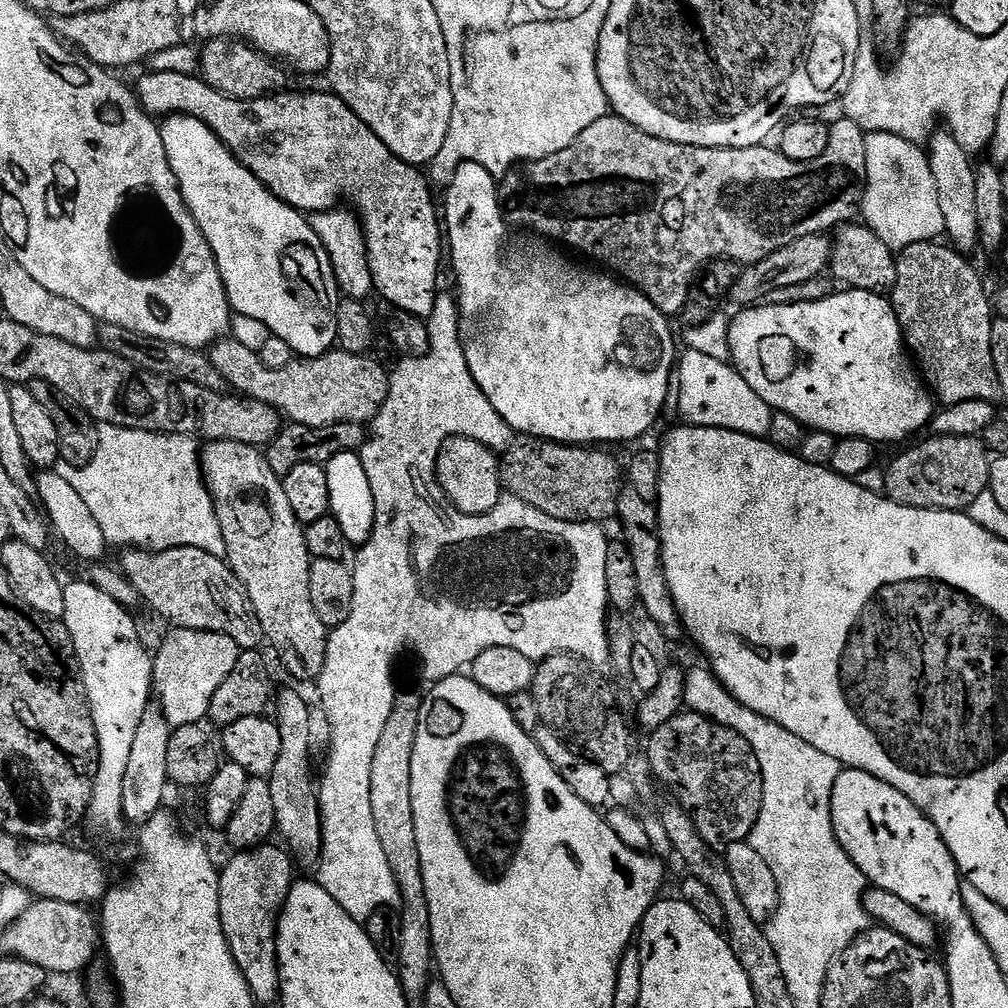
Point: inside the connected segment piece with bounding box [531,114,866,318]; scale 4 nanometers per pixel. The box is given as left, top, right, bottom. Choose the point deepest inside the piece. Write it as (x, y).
(656, 213)

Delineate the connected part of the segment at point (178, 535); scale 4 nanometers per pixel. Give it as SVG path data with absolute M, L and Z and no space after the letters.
M100 424L99 429L100 441L92 461L85 468L75 468L61 463L58 471L86 501L86 507L90 509L90 514L94 514L98 526L102 526L102 534L106 534L109 545L121 544L121 549L145 552L197 548L221 558L227 557L222 526L216 517L212 495L208 493L208 488L204 484L204 473L200 471L200 452L196 437L166 436L119 428L113 424Z

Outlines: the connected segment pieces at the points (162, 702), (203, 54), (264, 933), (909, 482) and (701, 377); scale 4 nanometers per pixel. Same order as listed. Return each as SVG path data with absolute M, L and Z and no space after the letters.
M177 627L171 631L161 642L160 649L154 652L152 683L159 708L164 711L173 729L177 729L187 724L201 723L207 717L214 690L226 682L242 649L234 638L226 638L226 634Z
M212 38L207 43L199 51L198 75L207 84L214 86L214 90L235 100L257 100L289 87L288 76L280 69L283 67L273 57L253 48L251 44L229 42L224 38Z
M266 842L257 848L237 851L219 871L219 920L230 952L259 1005L274 1004L279 999L277 918L296 880L296 866L291 853L278 846Z
M929 435L929 440L913 446L909 452L904 452L892 465L887 465L884 477L886 486L884 492L889 500L911 508L933 508L939 512L962 512L971 509L974 498L988 491L990 482L990 466L992 460L983 439L975 436L937 436Z
M685 351L679 357L678 369L681 372L681 410L680 415L695 428L721 428L734 430L738 434L767 437L774 409L742 378L729 362L718 362L707 354Z

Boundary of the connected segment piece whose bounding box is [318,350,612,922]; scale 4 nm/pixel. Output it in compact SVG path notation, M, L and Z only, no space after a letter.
M433 350L426 358L404 358L400 365L391 369L388 377L388 397L382 406L382 410L376 415L370 424L370 435L365 439L363 448L359 449L360 461L366 470L366 478L370 478L370 490L374 490L374 506L376 517L374 518L374 530L370 538L364 544L359 545L356 556L356 564L351 565L352 577L354 578L354 606L350 610L350 618L342 626L331 629L326 646L326 662L322 674L318 678L320 684L320 704L324 707L324 716L332 727L332 741L328 744L328 765L324 768L324 777L318 780L318 795L320 798L320 825L322 826L322 848L320 850L320 862L318 865L318 883L350 914L350 918L366 922L370 914L374 914L380 908L392 908L400 903L400 891L398 884L394 882L394 874L390 874L390 862L386 862L386 853L382 850L382 841L374 830L374 810L370 810L370 766L374 762L374 750L378 746L378 738L382 738L382 730L390 719L390 710L394 706L398 695L398 687L392 681L392 663L403 654L404 651L413 652L420 659L420 668L428 682L445 680L448 676L455 676L463 666L471 666L474 658L482 654L482 650L494 646L510 646L510 650L518 650L518 654L526 654L533 662L545 660L547 656L556 656L559 652L566 652L570 656L578 656L585 664L593 669L608 668L612 655L608 645L608 618L610 605L606 594L606 550L610 543L609 537L604 537L604 532L599 523L579 524L569 520L550 518L542 514L534 506L522 502L516 496L505 495L501 497L498 506L490 510L484 516L467 516L448 503L443 490L440 489L440 481L436 479L436 463L438 454L445 440L451 436L465 436L482 442L493 450L503 450L511 446L514 433L512 427L505 422L502 414L490 406L486 394L474 382L470 374L470 366L466 362L466 354L463 350L456 352L439 352Z

